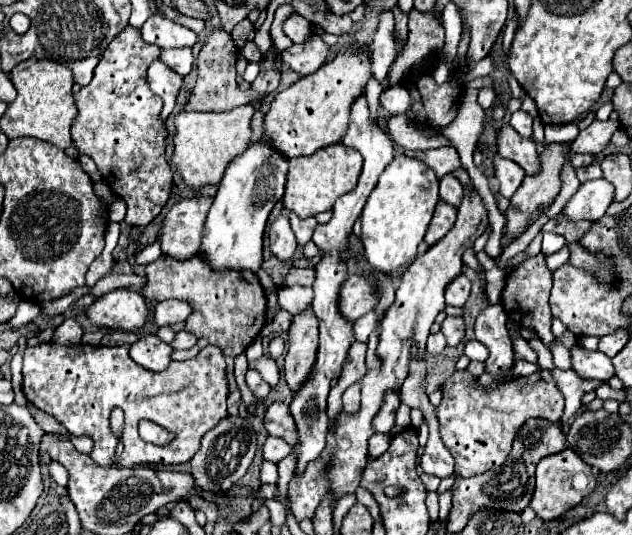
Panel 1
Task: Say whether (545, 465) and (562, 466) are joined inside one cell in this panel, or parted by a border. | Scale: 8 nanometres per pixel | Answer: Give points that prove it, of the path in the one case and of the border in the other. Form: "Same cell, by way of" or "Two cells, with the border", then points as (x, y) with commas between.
Same cell, by way of (554, 464)

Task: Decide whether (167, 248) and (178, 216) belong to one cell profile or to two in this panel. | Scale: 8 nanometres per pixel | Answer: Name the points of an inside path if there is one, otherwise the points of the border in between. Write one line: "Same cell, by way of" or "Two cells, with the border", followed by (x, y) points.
Same cell, by way of (169, 232)

